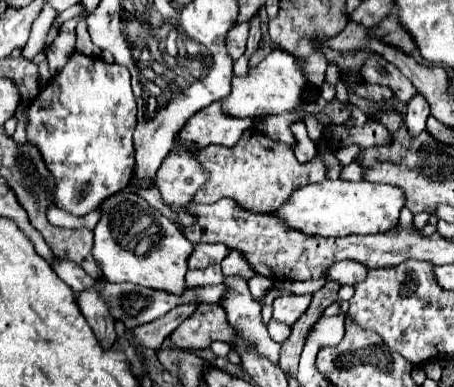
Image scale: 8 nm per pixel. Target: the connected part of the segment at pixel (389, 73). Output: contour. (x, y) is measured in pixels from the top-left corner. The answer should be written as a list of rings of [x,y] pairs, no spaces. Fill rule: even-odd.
[[[369,53],[367,61],[361,65],[359,73],[363,75],[365,83],[377,83],[377,85],[391,87],[393,93],[403,103],[407,103],[417,93],[417,89],[411,85],[411,81],[379,53]]]

